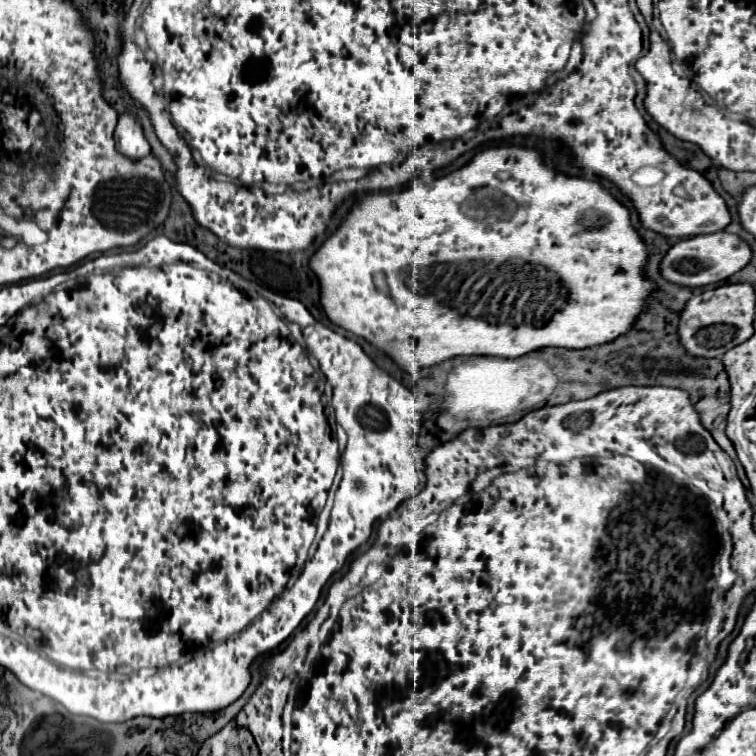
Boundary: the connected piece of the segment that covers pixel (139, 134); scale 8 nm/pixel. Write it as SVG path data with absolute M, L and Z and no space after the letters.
M122 113L120 115L114 137L116 137L118 151L124 153L126 157L140 159L140 157L148 155L148 151L150 151L150 145L144 137L144 129L132 113Z

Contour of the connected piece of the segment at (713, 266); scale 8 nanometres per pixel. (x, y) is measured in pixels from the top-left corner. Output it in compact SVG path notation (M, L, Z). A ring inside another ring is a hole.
M726 231L696 235L676 243L666 253L662 261L662 277L686 287L704 287L704 285L712 285L712 283L728 279L736 271L744 269L750 263L750 259L752 259L752 247L738 235L732 235Z

